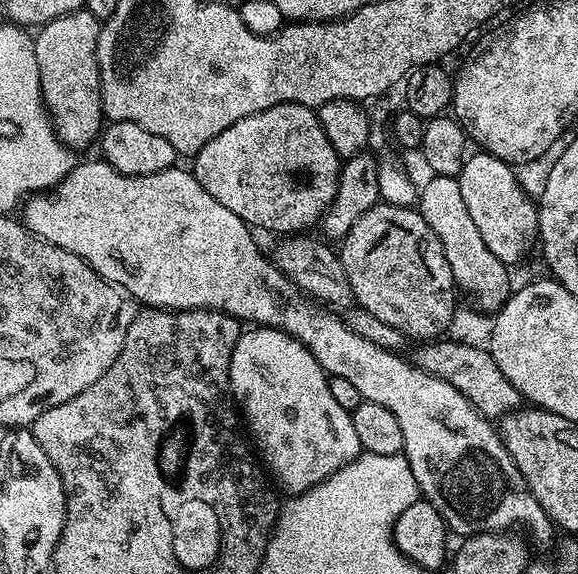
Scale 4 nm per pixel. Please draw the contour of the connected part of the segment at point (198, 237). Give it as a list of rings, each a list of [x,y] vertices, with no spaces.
[[[102,161],[76,162],[74,169],[56,187],[40,191],[22,204],[21,222],[45,242],[69,249],[69,253],[77,253],[77,257],[84,259],[105,281],[128,291],[136,304],[144,308],[221,311],[244,324],[275,327],[286,335],[292,335],[307,346],[328,376],[346,377],[363,399],[385,405],[385,409],[397,417],[401,425],[403,456],[409,461],[409,469],[413,469],[420,496],[431,503],[437,513],[441,513],[448,532],[455,534],[456,531],[459,537],[466,537],[490,531],[510,532],[524,527],[519,529],[532,540],[549,542],[553,532],[551,519],[545,509],[541,509],[537,497],[533,497],[513,457],[509,457],[509,449],[505,449],[496,424],[486,419],[461,392],[453,389],[449,381],[425,373],[410,358],[402,359],[402,354],[373,345],[373,341],[353,333],[350,325],[333,315],[332,310],[312,302],[277,270],[265,251],[263,255],[251,236],[254,235],[252,228],[241,221],[237,213],[225,209],[221,201],[209,197],[197,177],[190,170],[182,171],[181,167],[176,165],[148,175],[126,175],[117,173],[117,169]]]

